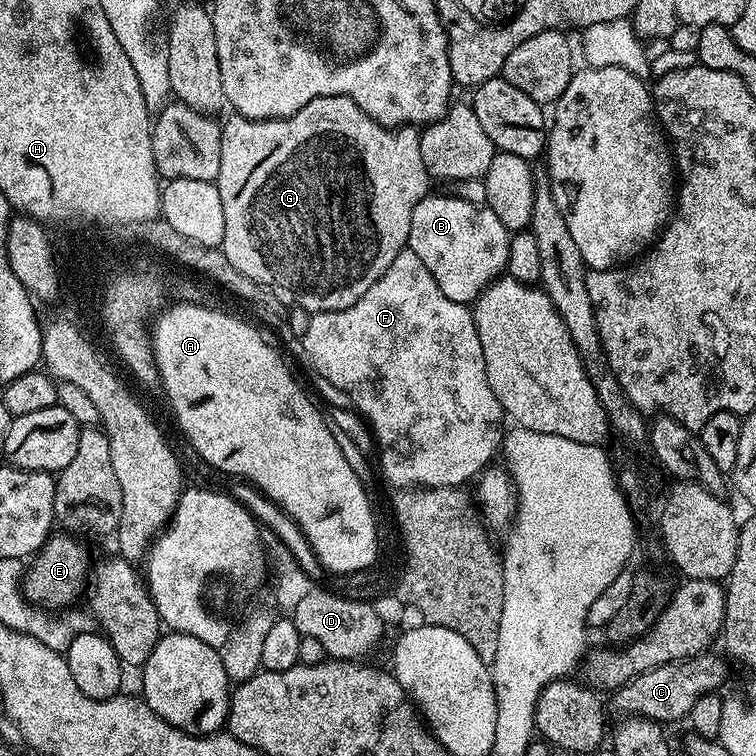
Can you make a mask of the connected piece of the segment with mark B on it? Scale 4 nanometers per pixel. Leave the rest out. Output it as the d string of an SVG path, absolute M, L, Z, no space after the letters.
M429 194L414 206L406 246L418 254L422 266L438 282L438 290L450 302L471 305L507 269L510 233L498 214L483 203L475 204L460 196Z

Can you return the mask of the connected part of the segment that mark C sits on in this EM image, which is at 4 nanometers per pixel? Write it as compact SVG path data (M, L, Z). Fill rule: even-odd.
M712 655L691 656L688 660L676 660L673 664L663 664L654 670L638 674L611 693L613 706L624 718L644 716L664 726L668 726L671 720L683 721L694 706L694 702L720 690L716 688L722 687L724 679L728 676L729 661L723 655L720 655L721 657Z

